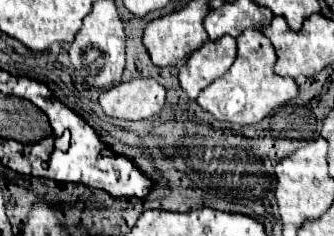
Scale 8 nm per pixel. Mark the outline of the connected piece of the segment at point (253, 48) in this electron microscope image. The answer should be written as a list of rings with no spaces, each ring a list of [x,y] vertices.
[[[245,29],[237,37],[237,59],[233,67],[217,81],[213,81],[201,95],[197,97],[197,103],[209,111],[215,119],[231,121],[239,125],[253,125],[265,119],[277,105],[287,103],[289,99],[297,97],[299,87],[295,79],[291,77],[279,77],[273,67],[277,61],[277,55],[273,51],[273,45],[269,39],[257,31],[257,29]]]

